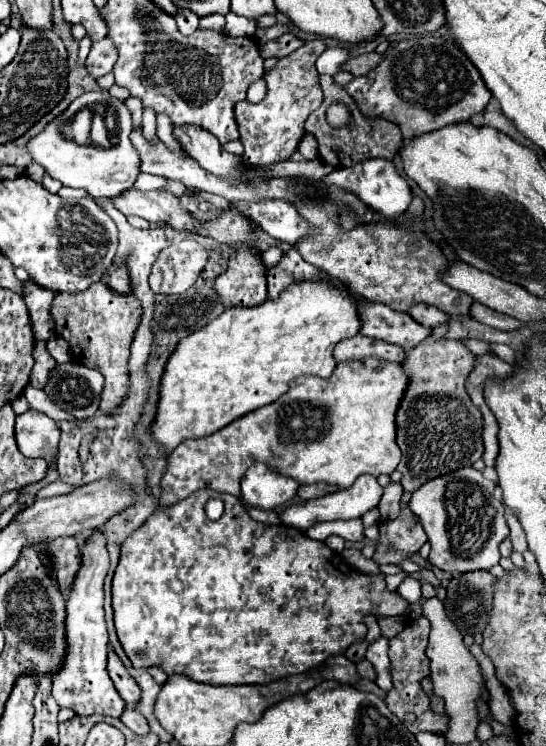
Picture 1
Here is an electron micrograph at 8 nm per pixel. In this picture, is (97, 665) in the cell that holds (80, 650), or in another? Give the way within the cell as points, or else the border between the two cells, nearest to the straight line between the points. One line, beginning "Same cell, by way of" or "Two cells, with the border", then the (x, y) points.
Same cell, by way of (89, 659)

